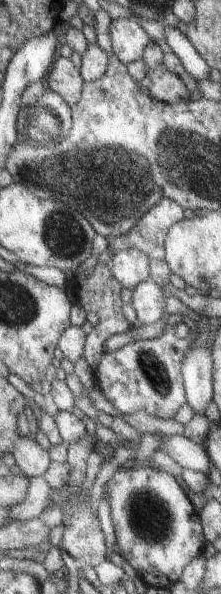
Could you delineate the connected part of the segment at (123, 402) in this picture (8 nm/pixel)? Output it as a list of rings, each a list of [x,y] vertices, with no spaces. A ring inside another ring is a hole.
[[[178,314],[170,315],[167,321],[166,331],[158,336],[158,338],[152,338],[152,340],[136,340],[136,342],[130,342],[130,344],[122,346],[116,352],[104,353],[94,371],[96,385],[100,388],[100,392],[104,394],[106,400],[120,414],[132,415],[138,412],[144,412],[149,416],[156,416],[161,420],[173,420],[180,408],[187,404],[181,380],[180,364],[186,353],[186,349],[191,346],[196,333],[197,327],[195,326],[195,320],[179,316]],[[184,322],[188,323],[190,330],[194,332],[194,336],[189,335],[186,338],[178,338],[176,336],[176,327]]]

